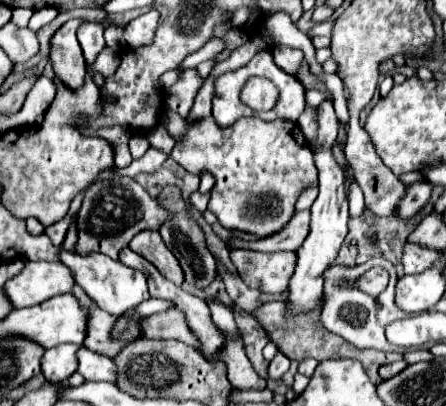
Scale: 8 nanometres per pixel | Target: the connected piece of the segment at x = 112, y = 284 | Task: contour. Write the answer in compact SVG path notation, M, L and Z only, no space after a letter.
M60 250L60 262L64 262L72 272L74 278L78 280L78 286L82 286L82 290L102 308L102 310L110 310L112 314L124 314L126 310L142 304L144 300L150 298L148 294L148 284L146 284L146 276L140 270L128 268L118 260L112 260L100 252L90 252L86 256L76 254L76 252L68 252L68 250Z

